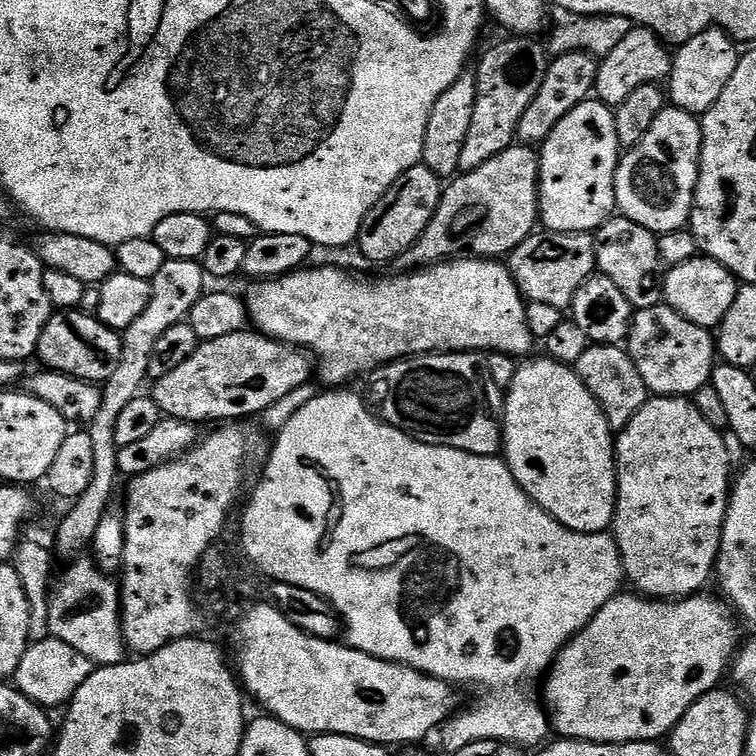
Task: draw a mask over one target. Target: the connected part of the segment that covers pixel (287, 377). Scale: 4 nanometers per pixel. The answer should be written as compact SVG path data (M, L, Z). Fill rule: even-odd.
M241 330L197 343L194 354L190 354L186 362L181 362L174 370L170 370L170 374L151 385L150 395L161 413L174 420L240 422L248 418L244 416L259 417L270 406L274 406L278 398L286 398L290 390L305 387L313 376L314 364L309 353L284 344L281 340L272 340L255 330Z

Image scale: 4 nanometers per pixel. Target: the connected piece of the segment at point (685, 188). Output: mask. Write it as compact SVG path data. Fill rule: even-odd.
M666 106L654 126L646 130L646 138L621 155L616 165L616 206L628 220L646 226L657 234L673 232L685 227L692 218L692 200L696 196L696 183L700 177L700 120L681 108Z

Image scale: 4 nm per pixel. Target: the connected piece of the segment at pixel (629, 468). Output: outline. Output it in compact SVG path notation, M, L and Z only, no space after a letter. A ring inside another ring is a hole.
M653 395L630 418L625 428L619 429L614 440L616 446L616 519L614 521L614 535L616 545L620 548L620 557L624 563L624 575L630 581L637 593L641 596L655 598L657 600L678 600L686 596L695 596L700 588L709 579L713 579L716 570L716 559L720 553L720 539L724 529L724 519L728 509L730 495L730 477L734 467L727 460L726 447L721 436L721 429L710 426L702 414L698 414L695 403L691 399L682 396L658 396Z

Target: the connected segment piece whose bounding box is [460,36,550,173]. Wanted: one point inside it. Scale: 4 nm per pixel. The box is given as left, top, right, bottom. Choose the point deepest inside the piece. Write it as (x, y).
(509, 74)

